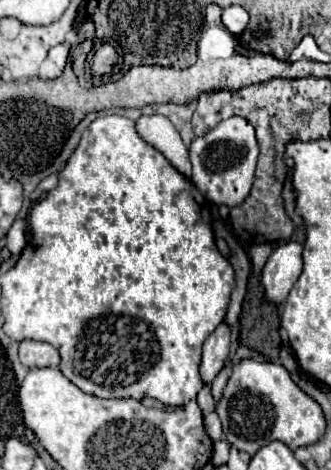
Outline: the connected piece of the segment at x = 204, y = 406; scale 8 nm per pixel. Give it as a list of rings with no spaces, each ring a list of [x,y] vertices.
[[[205,385],[205,387],[199,391],[199,395],[197,395],[197,403],[199,403],[203,415],[215,411],[215,399],[213,399],[213,395],[211,395],[211,387],[209,387],[209,385]]]

